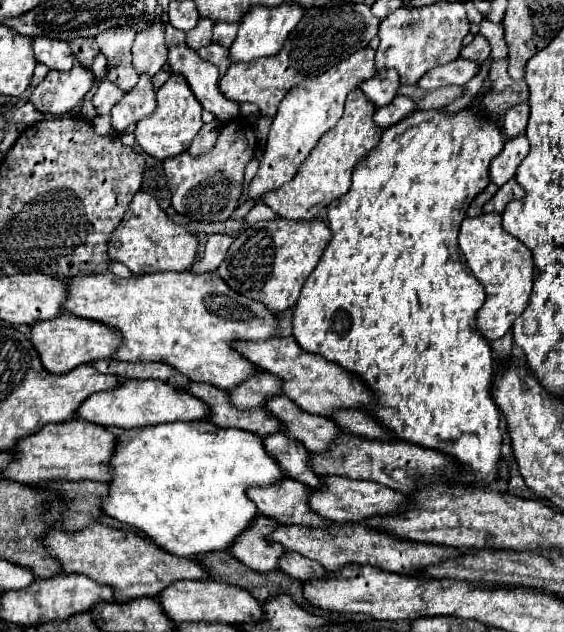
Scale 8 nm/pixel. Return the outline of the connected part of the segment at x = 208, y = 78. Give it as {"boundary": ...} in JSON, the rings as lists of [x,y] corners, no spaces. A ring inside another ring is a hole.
{"boundary":[[[162,21],[162,27],[164,27],[164,35],[166,35],[166,47],[168,47],[168,65],[174,73],[180,73],[186,77],[188,85],[192,87],[192,93],[200,99],[202,107],[210,113],[216,115],[218,121],[230,121],[234,117],[238,117],[240,109],[238,109],[238,103],[234,101],[228,101],[220,87],[218,87],[218,69],[212,65],[212,63],[206,63],[200,59],[200,55],[196,51],[190,51],[190,47],[186,47],[186,41],[184,41],[184,33],[174,29],[168,21]]]}

